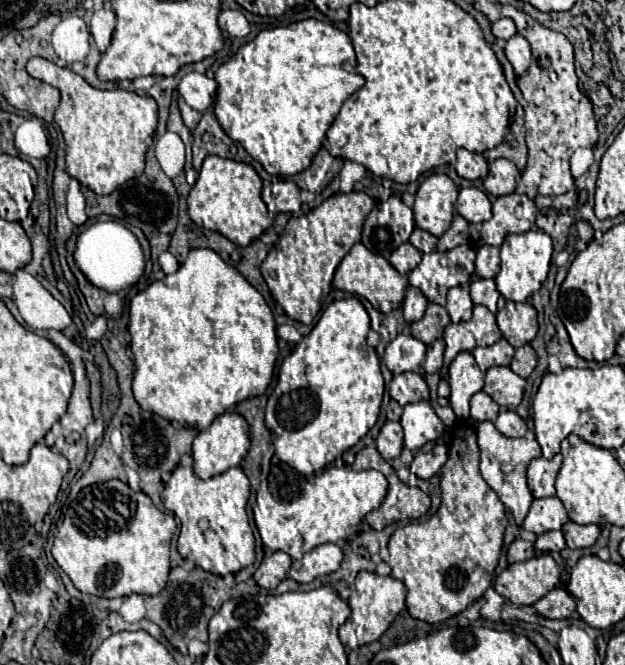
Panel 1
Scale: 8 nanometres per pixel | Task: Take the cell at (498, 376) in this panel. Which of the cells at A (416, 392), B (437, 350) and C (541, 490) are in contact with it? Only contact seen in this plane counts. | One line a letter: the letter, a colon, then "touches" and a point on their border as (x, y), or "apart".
A: apart
B: apart
C: apart

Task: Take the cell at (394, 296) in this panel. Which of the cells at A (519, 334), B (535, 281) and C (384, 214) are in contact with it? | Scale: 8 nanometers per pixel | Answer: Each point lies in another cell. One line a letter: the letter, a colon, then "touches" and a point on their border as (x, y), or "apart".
A: apart
B: apart
C: touches (372, 251)

